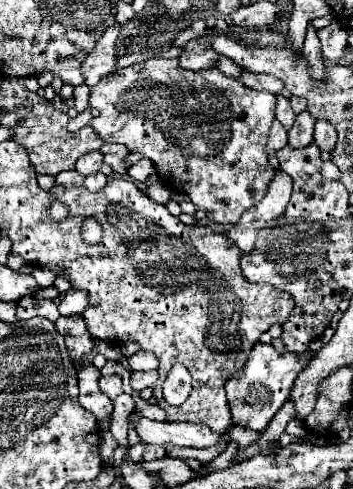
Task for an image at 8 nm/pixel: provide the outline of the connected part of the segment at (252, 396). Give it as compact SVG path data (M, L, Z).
M256 343L250 349L250 355L240 371L236 371L224 385L232 421L240 427L254 429L254 431L264 431L270 419L276 415L276 411L282 407L282 403L288 399L296 375L304 369L304 365L314 357L314 353L278 353L274 351L272 345Z

